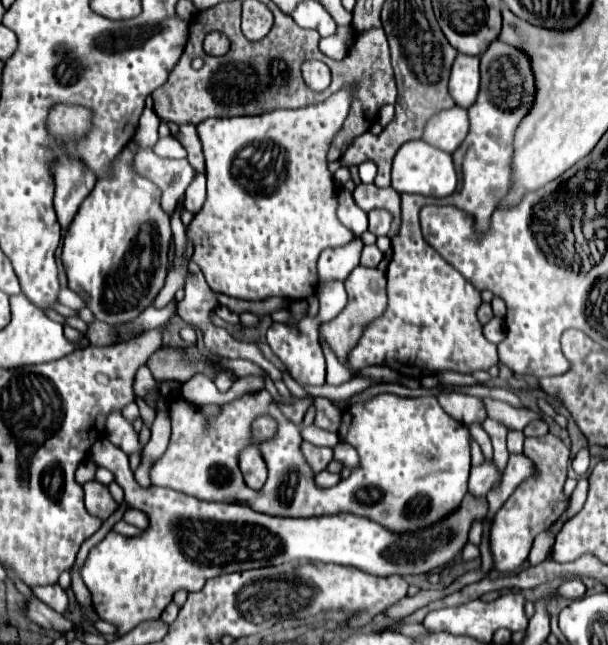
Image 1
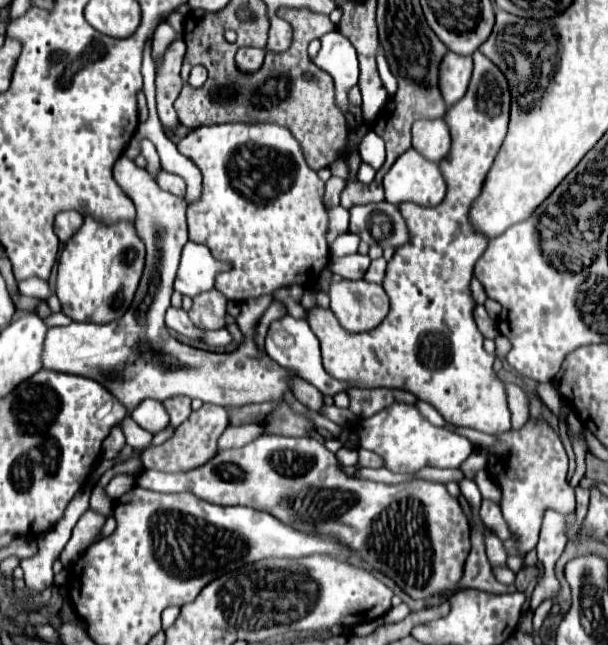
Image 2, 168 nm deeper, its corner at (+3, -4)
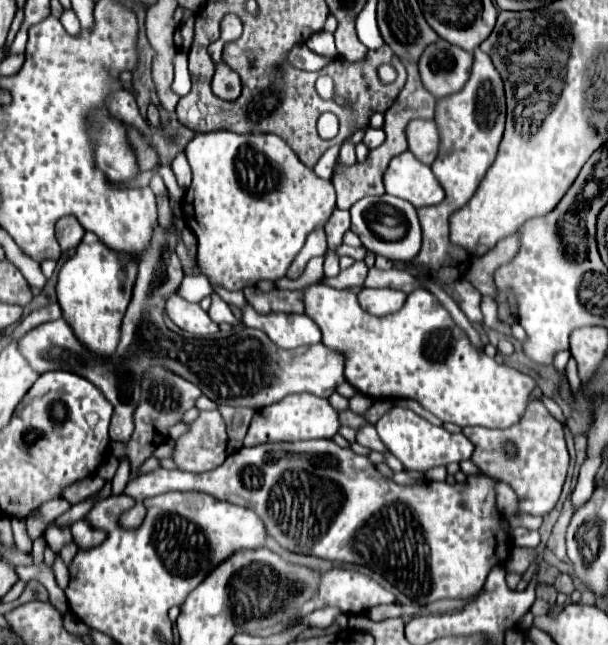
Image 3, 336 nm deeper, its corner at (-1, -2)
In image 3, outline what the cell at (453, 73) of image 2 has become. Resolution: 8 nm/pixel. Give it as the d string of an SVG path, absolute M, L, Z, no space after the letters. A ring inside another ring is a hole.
M443 39L431 43L419 59L423 85L439 99L457 93L469 79L473 55Z

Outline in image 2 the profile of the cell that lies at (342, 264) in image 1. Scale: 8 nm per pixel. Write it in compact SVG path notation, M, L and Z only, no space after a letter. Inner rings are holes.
M343 233L343 235L339 235L331 243L331 255L333 257L353 255L353 253L357 253L357 245L359 245L359 235L355 235L355 233Z

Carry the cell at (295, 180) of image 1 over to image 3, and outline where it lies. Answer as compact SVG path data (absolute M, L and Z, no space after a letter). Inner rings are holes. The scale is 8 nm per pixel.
M213 131L213 133L197 133L185 147L185 155L187 155L187 161L191 165L191 171L193 171L193 183L191 183L191 189L189 189L189 195L193 199L189 199L189 211L191 215L191 223L187 223L191 227L191 231L195 233L197 241L199 241L199 249L197 249L197 261L199 261L199 267L203 269L205 277L209 281L213 281L215 285L227 289L227 291L239 291L247 285L255 285L257 281L261 279L269 279L269 281L275 281L279 277L285 277L285 271L287 267L293 263L295 255L301 251L301 247L305 245L305 239L307 235L319 227L319 225L325 225L335 209L335 189L333 189L333 183L331 181L323 181L319 179L309 167L305 167L299 157L289 149L289 145L279 137L279 135L239 135L239 133L231 133L231 131Z

